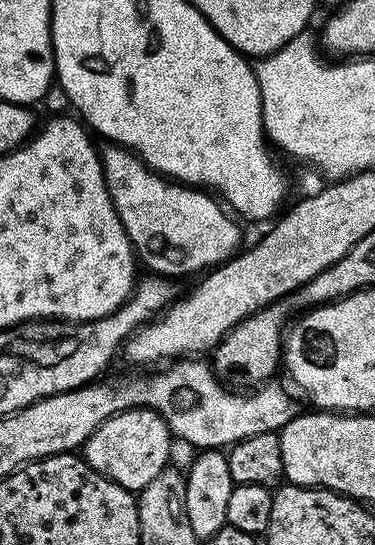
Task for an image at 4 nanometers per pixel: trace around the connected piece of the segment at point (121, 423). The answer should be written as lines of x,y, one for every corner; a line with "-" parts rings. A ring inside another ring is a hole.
136,409
121,411
111,419
107,419
81,448
82,458
97,473
106,479
112,479
127,491
138,493
142,491
157,473
168,470
167,458
171,455
173,436
167,428
167,423
155,411
150,409

